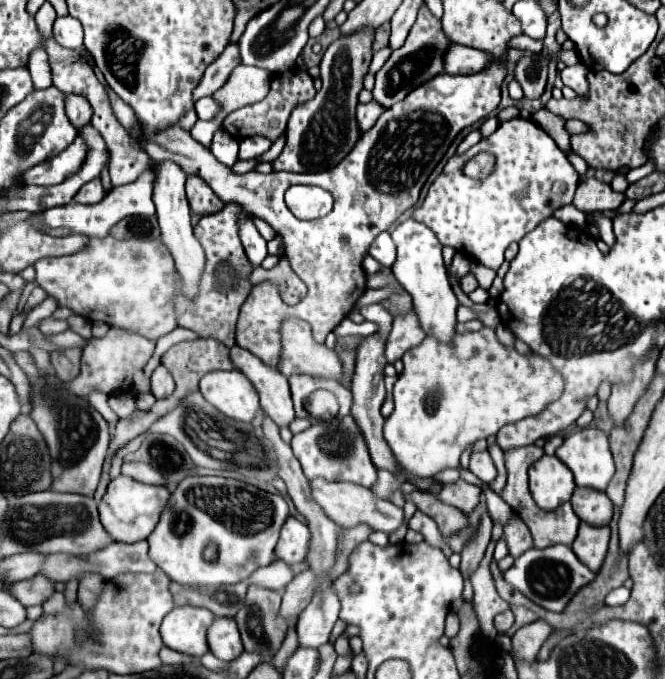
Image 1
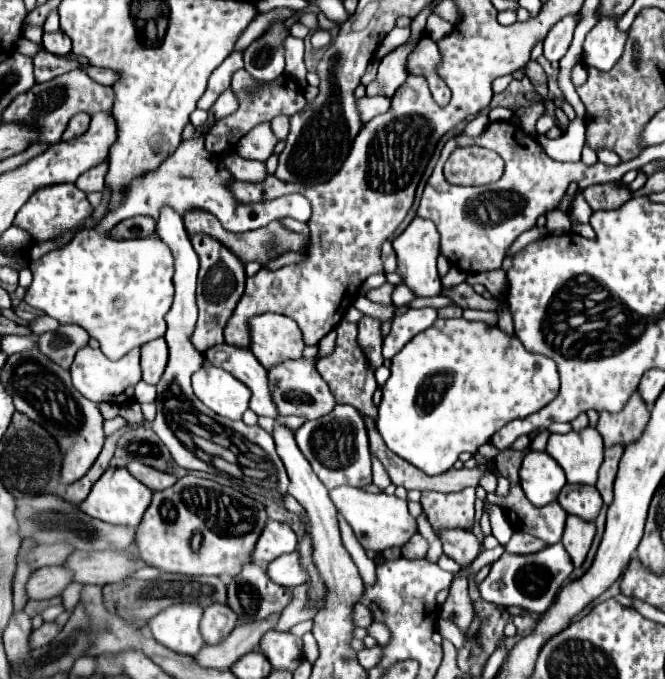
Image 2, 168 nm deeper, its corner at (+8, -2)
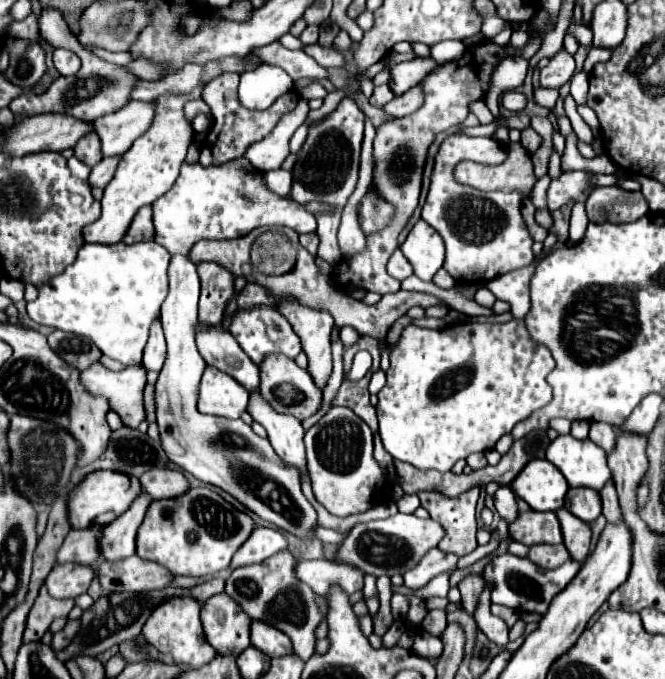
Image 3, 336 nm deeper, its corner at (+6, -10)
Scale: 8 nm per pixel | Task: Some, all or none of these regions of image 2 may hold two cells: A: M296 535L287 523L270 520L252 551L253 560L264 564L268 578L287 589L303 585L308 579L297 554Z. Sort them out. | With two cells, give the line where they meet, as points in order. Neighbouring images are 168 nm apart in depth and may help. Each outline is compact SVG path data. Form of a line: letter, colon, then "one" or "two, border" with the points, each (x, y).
A: two, border (296, 550), (291, 553), (284, 553), (264, 564)

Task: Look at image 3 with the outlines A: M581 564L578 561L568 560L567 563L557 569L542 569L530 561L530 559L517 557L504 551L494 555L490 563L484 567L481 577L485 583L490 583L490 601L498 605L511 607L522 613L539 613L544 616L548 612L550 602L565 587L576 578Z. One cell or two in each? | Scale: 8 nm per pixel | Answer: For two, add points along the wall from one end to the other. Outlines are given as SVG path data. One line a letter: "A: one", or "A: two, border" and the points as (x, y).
A: one

